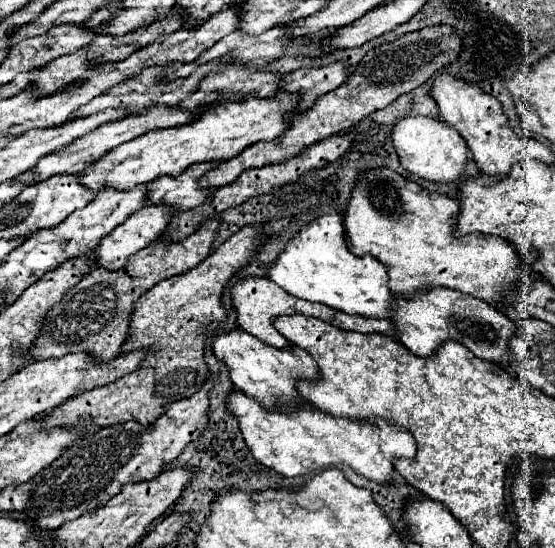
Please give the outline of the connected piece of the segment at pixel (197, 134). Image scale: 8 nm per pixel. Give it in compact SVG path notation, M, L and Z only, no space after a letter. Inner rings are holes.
M281 92L275 98L247 96L239 102L221 102L209 106L207 112L203 112L203 116L199 116L199 120L195 122L169 130L153 130L127 144L119 144L119 148L113 148L101 160L89 164L83 172L79 172L79 182L93 192L103 188L131 190L137 184L147 184L165 174L179 176L197 162L225 162L255 142L275 140L277 136L281 136L283 130L287 130L289 126L295 104L295 94Z

